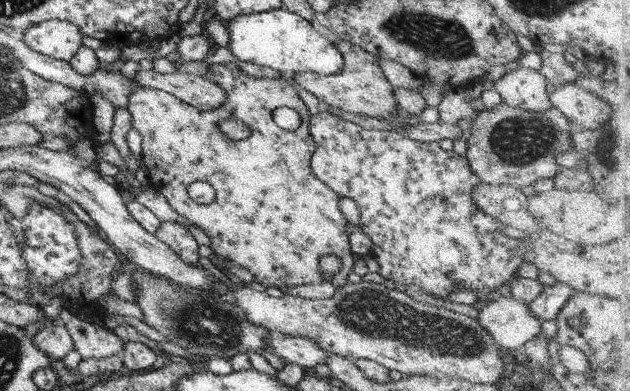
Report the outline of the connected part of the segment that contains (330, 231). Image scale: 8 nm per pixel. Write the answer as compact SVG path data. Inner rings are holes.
M212 64L210 66L210 72L206 74L208 79L216 82L221 90L225 91L227 95L227 102L222 104L217 110L212 110L205 112L202 110L197 110L195 107L188 105L187 103L181 102L178 98L175 98L169 93L163 92L162 90L153 90L152 88L140 88L137 87L128 98L127 110L131 115L131 127L134 127L141 137L141 161L147 171L147 184L148 187L152 188L158 193L162 193L164 199L170 205L172 211L176 211L180 217L184 217L188 223L200 227L207 236L209 241L209 248L213 252L217 259L214 262L220 263L221 261L230 261L230 263L236 265L236 267L244 267L246 271L252 273L254 281L260 283L264 288L267 287L296 287L296 285L308 285L308 284L319 284L322 283L322 275L320 274L320 269L318 268L318 259L322 255L336 255L340 261L342 261L342 267L338 273L336 273L329 281L336 289L342 287L344 284L348 283L346 277L348 273L352 271L354 263L352 262L352 254L349 244L349 235L346 229L347 221L342 216L340 209L338 209L338 199L340 196L334 193L329 187L326 187L316 176L312 173L309 166L309 161L314 151L314 142L311 138L308 124L309 124L309 113L304 106L304 103L298 98L298 95L294 89L288 85L288 81L280 79L262 79L254 78L244 72L239 71L233 65L222 65L222 64ZM277 107L288 107L288 109L294 109L300 117L300 127L298 129L285 130L280 129L274 121L272 121L272 109ZM222 120L236 120L245 123L250 129L250 137L245 140L230 140L226 136L219 133L219 127L217 122ZM194 181L206 181L212 189L214 189L214 201L208 203L208 205L198 205L188 195L186 194L186 187Z

